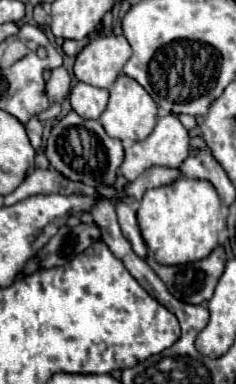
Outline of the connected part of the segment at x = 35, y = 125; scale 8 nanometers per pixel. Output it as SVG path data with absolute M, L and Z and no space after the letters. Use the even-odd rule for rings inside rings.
M37 115L29 119L29 123L25 125L25 129L27 129L27 135L29 135L29 139L31 139L31 145L34 147L34 149L38 149L41 146L41 149L39 149L39 153L41 153L41 151L43 151L43 123L37 119Z

